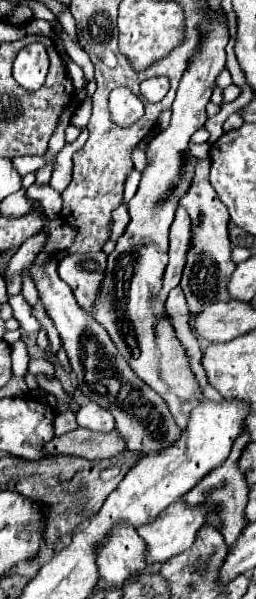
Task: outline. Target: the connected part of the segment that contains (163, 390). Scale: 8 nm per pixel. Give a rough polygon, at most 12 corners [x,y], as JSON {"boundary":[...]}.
{"boundary":[[226,21],[148,143],[94,319],[180,429],[200,387],[154,295],[200,161],[188,139],[226,67]]}

